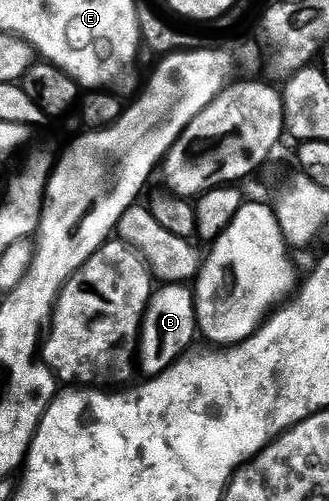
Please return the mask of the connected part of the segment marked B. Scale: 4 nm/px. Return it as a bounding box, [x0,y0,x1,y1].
[135,284,198,376]

